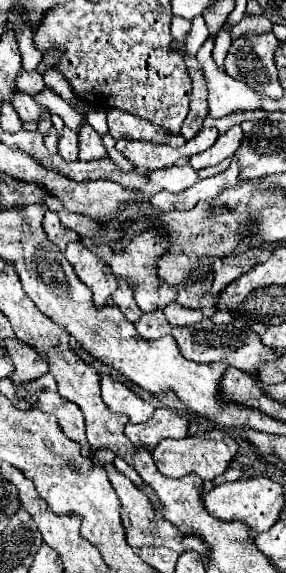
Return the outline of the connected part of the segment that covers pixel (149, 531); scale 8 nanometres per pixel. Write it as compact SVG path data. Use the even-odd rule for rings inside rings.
M105 465L105 471L107 471L107 477L109 477L109 483L113 485L113 489L115 489L115 493L121 501L121 523L123 523L123 529L125 529L127 543L133 549L139 549L143 545L163 545L163 547L169 547L177 553L179 551L197 551L201 557L205 557L207 549L205 549L205 543L199 537L193 537L193 535L187 535L187 533L179 531L173 523L169 523L165 517L161 517L161 513L157 509L153 509L153 505L145 497L145 493L141 489L137 489L125 475L121 475L115 469L115 465Z

